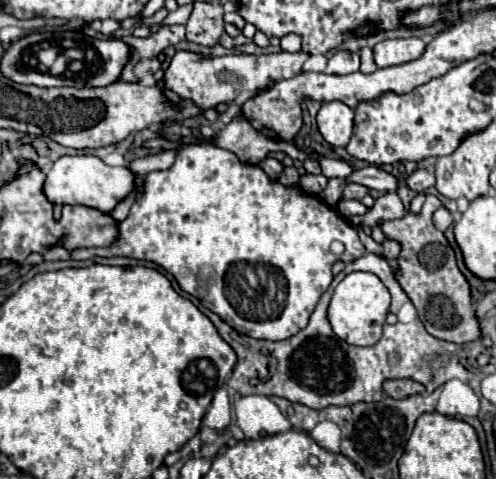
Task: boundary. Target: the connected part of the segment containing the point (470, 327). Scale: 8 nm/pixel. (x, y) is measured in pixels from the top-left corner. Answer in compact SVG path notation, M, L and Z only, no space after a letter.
M426 195L420 215L412 215L408 211L402 219L386 221L382 225L382 231L386 239L398 241L402 247L398 255L398 269L394 269L394 279L400 283L402 291L414 303L426 331L444 341L468 343L480 337L480 327L470 301L470 287L456 267L454 251L448 245L442 231L438 231L432 225L433 212L440 206L442 203L436 196Z

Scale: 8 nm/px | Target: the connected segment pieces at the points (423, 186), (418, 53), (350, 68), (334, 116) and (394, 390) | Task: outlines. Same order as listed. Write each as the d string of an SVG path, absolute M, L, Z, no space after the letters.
M416 169L416 171L408 177L408 187L414 189L414 191L418 191L418 193L426 191L428 187L434 187L434 183L436 183L436 177L434 177L434 173L428 171L428 169Z
M418 37L384 39L374 47L374 61L378 67L394 67L422 57L426 43Z
M336 51L324 69L324 73L334 73L334 75L350 75L360 69L360 55L350 53L350 51Z
M340 101L324 103L318 111L318 131L332 147L346 147L354 131L354 111Z
M400 379L400 381L384 381L384 393L394 397L394 399L402 399L402 397L410 397L410 395L418 395L424 393L426 389L410 379Z

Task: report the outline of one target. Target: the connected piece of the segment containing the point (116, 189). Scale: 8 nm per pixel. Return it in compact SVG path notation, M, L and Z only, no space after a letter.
M94 155L60 157L46 175L44 193L52 203L86 205L102 213L112 213L116 205L136 189L136 175L128 167L110 167Z

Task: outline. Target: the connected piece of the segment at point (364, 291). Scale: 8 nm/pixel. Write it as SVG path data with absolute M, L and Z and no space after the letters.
M358 271L358 273L346 275L334 289L334 295L328 307L328 321L334 329L334 335L340 341L346 341L358 347L370 347L370 345L376 345L382 337L382 327L388 315L388 307L390 307L390 293L382 285L382 281L372 273Z

